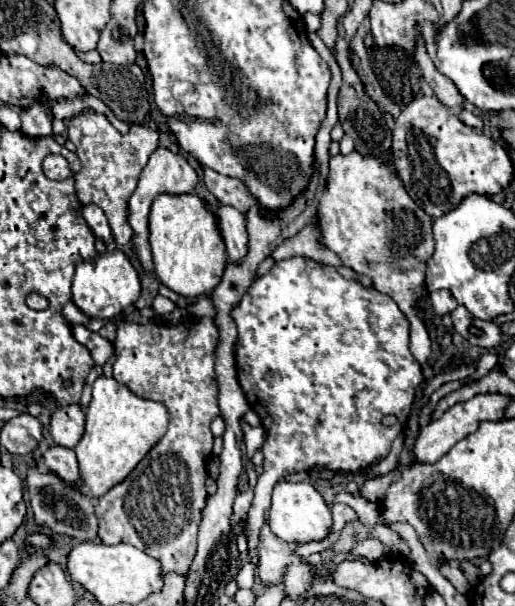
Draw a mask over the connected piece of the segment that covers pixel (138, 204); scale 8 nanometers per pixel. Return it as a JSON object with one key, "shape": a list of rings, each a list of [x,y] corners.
{"shape":[[[158,148],[148,164],[144,166],[142,174],[140,174],[140,180],[138,180],[138,186],[136,190],[132,192],[130,200],[128,200],[128,224],[130,228],[134,230],[134,238],[132,238],[132,248],[142,264],[142,268],[150,274],[154,270],[152,266],[152,256],[150,256],[150,246],[148,246],[148,212],[150,212],[150,206],[154,202],[154,198],[158,194],[172,194],[172,196],[180,196],[180,194],[190,194],[194,190],[198,182],[198,176],[194,172],[194,168],[180,156],[180,154],[172,154],[170,150],[166,148]]]}

